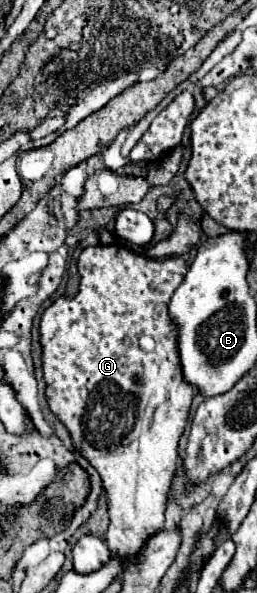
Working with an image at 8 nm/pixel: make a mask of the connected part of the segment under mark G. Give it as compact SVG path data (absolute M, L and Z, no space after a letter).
M91 245L85 247L79 255L79 273L81 273L81 287L79 293L73 299L57 299L49 309L45 309L41 317L41 345L43 345L43 373L45 373L45 383L47 383L47 401L51 411L65 423L65 427L71 433L73 447L81 451L83 457L91 461L91 465L99 471L103 479L103 487L109 497L109 517L111 525L107 531L107 547L111 555L119 555L123 559L123 571L133 563L143 547L147 545L147 539L155 535L155 531L163 529L163 519L165 519L165 507L167 507L167 491L171 485L171 479L175 475L175 469L179 465L179 455L177 455L177 443L179 437L185 431L187 419L189 419L189 407L193 401L193 387L183 379L181 363L179 363L179 347L177 347L177 327L173 319L169 317L169 301L175 289L179 287L179 281L183 281L187 273L187 263L183 257L167 257L167 259L151 259L137 255L125 247L119 245Z

